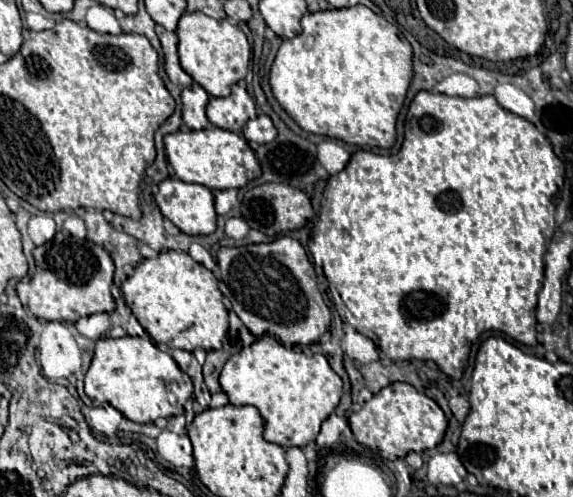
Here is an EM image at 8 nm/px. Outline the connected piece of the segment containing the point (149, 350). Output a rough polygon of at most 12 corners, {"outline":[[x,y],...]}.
{"outline":[[101,337],[85,393],[135,423],[183,413],[191,379],[141,337]]}

